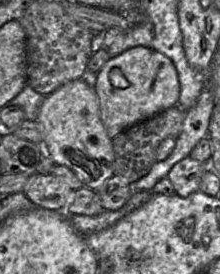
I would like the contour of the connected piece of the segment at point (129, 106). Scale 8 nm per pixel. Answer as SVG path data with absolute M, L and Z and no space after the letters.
M143 46L111 57L97 72L94 86L99 114L110 139L128 127L145 121L179 103L180 83L173 62L164 54Z

